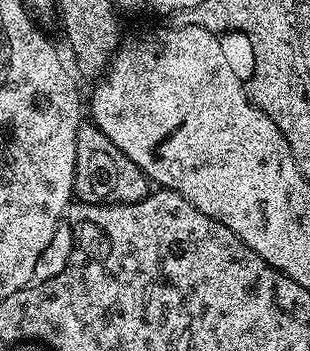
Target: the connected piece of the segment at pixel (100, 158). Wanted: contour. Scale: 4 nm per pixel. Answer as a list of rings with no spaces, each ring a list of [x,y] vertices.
[[[94,123],[80,124],[77,131],[74,196],[90,205],[124,205],[125,203],[137,203],[142,197],[147,196],[148,192],[147,176],[140,171],[137,163],[133,163],[133,159],[129,159],[129,155],[125,155],[115,147],[109,139],[109,135],[102,133]]]

